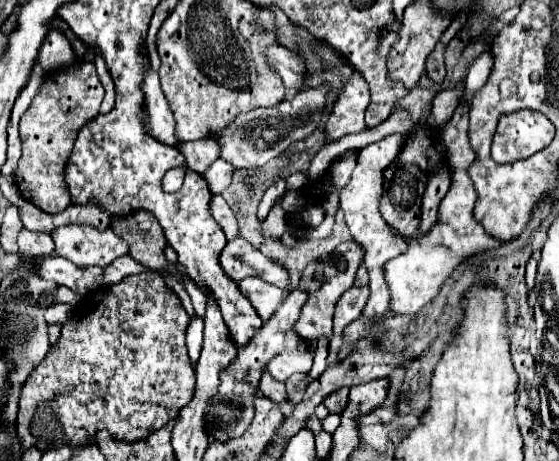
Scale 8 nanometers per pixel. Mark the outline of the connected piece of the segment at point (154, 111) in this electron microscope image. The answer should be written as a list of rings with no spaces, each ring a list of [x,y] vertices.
[[[154,69],[144,71],[140,89],[144,93],[142,123],[144,123],[144,129],[148,131],[148,135],[152,135],[152,139],[156,139],[164,145],[178,143],[174,137],[174,117],[160,91],[158,73]]]

